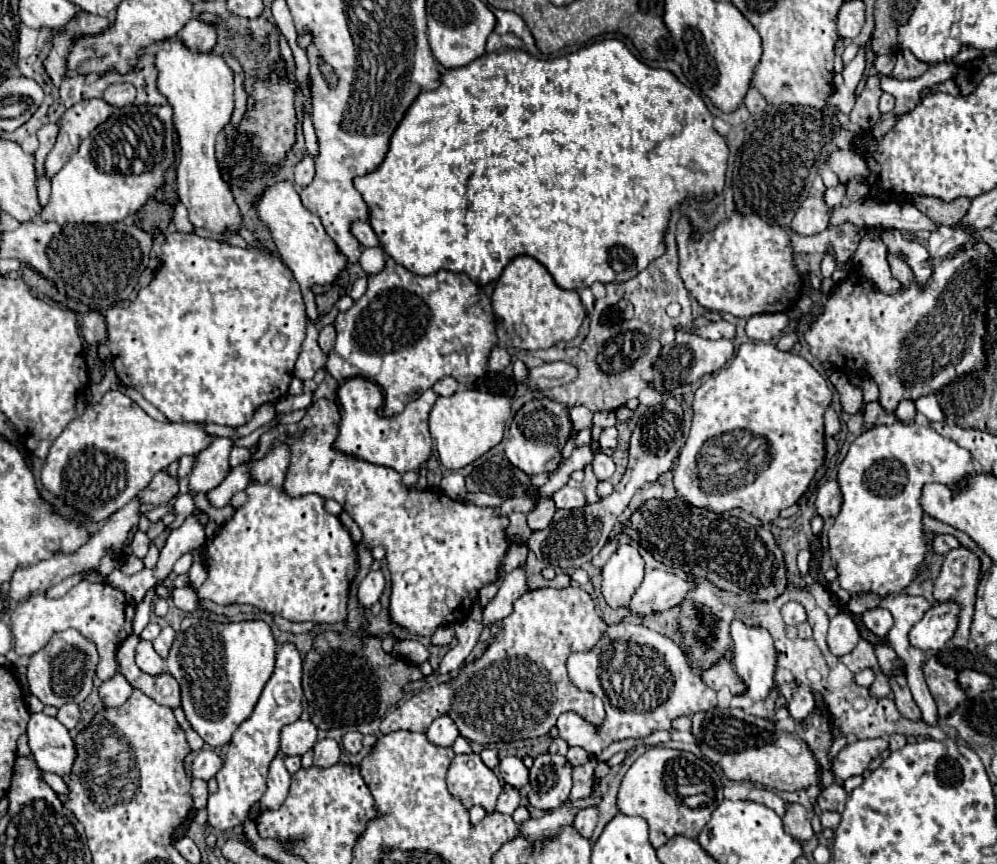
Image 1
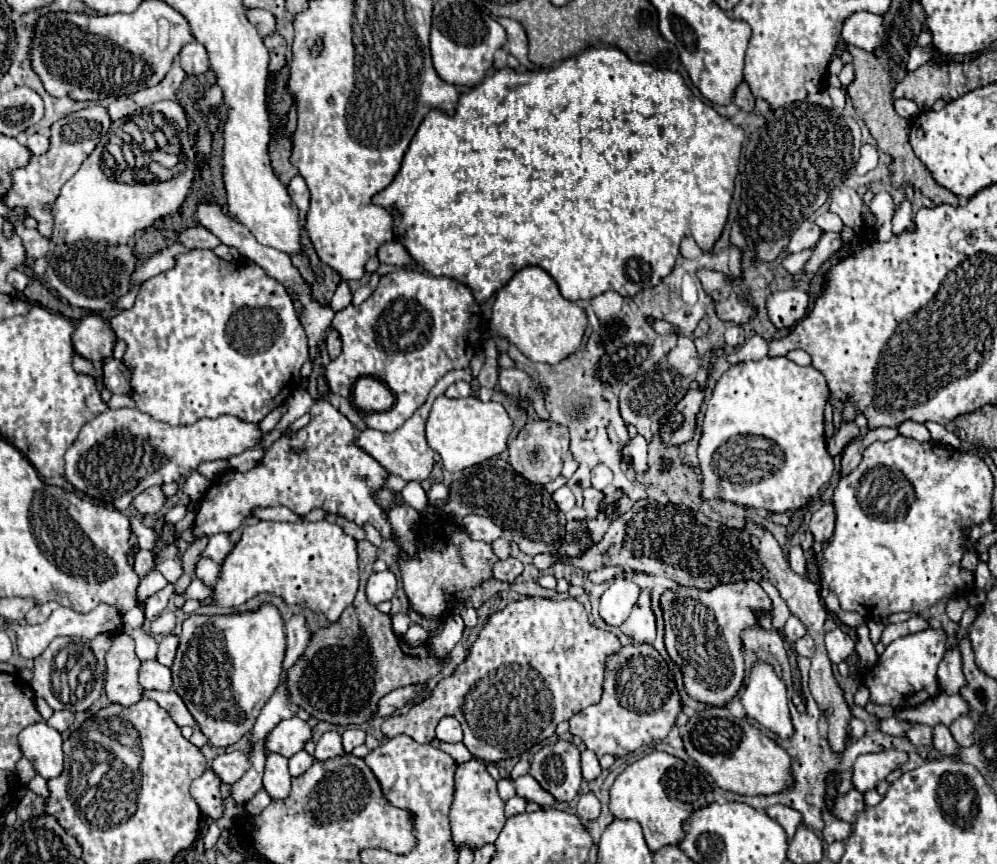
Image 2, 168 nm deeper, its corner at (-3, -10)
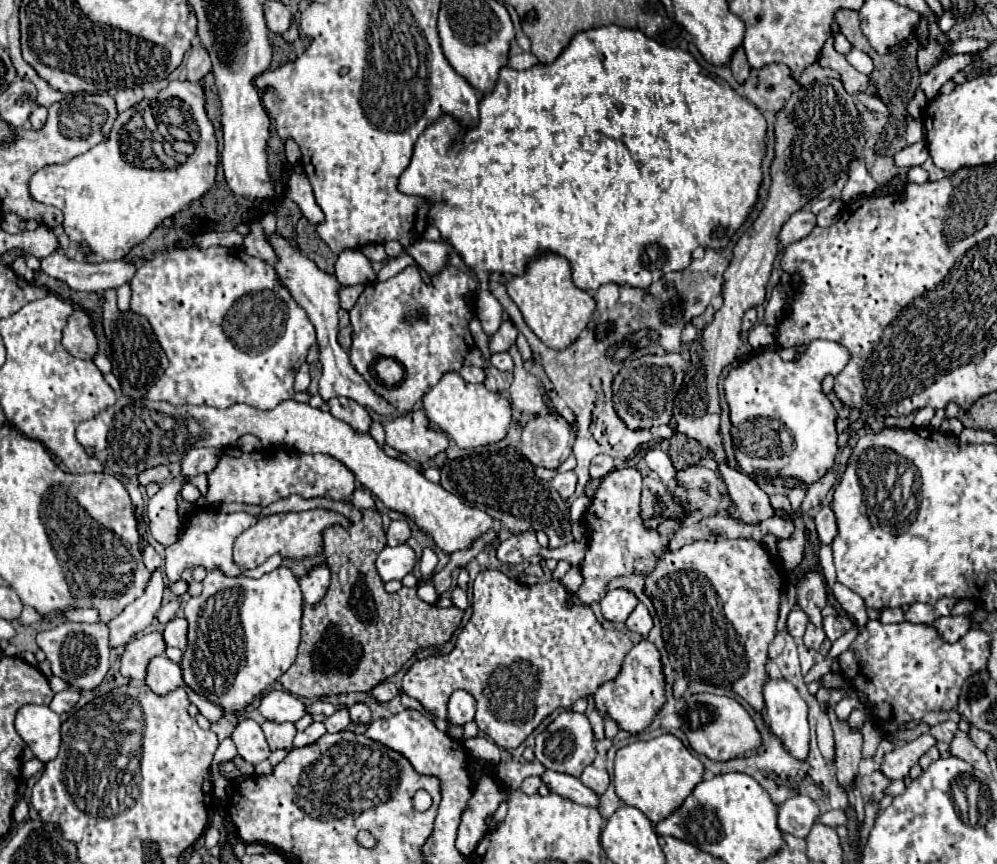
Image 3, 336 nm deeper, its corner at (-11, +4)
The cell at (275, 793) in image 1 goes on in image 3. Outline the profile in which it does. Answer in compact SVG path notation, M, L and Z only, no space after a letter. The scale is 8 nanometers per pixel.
M263 722L261 724L263 732L265 732L265 738L271 746L271 750L277 750L277 748L287 748L291 750L293 748L293 738L297 734L295 726L291 722L283 722L283 724L277 724L277 722Z

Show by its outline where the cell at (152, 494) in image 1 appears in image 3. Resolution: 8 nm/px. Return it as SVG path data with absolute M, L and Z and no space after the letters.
M161 464L161 466L153 466L153 468L143 470L143 472L139 474L139 484L141 484L141 486L147 486L149 482L163 484L167 476L169 476L169 468L167 468L167 466L163 466L163 464Z

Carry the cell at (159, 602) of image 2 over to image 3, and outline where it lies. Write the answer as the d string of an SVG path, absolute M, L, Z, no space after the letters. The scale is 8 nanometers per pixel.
M211 508L195 510L187 518L187 526L183 528L183 534L177 542L165 548L165 574L171 582L177 582L185 568L189 568L189 558L195 558L195 566L203 566L205 570L219 570L225 576L241 576L245 570L233 560L233 542L235 538L249 528L253 522L257 522L259 516L247 514L247 512L233 512L233 514L221 514Z

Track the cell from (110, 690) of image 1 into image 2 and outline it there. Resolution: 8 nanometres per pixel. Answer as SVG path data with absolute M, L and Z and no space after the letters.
M127 634L113 640L107 656L107 678L105 694L113 704L131 706L141 700L141 686L137 682L137 672L141 660L135 654L135 644Z

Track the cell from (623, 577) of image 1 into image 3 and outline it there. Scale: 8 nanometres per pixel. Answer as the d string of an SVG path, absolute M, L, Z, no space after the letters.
M609 590L607 596L601 600L603 618L609 622L625 622L637 602L639 600L629 590Z

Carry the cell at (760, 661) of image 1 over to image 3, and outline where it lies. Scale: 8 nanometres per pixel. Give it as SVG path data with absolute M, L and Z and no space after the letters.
M769 680L763 688L765 694L765 722L771 728L771 732L783 742L783 748L797 760L807 760L809 756L809 724L807 724L807 704L799 696L797 688L789 684L787 680Z

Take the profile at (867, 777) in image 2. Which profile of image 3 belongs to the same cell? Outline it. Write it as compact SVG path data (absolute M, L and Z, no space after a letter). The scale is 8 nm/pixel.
M923 734L915 738L913 742L907 742L893 752L885 754L885 760L881 764L881 772L891 780L903 780L909 776L909 770L919 764L919 758L935 746L935 738L931 734Z

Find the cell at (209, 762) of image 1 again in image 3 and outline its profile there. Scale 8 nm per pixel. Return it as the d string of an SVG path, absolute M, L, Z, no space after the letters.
M241 720L233 730L233 742L237 746L237 752L243 756L243 760L251 764L259 764L269 758L271 750L265 740L265 734L261 726L255 720Z

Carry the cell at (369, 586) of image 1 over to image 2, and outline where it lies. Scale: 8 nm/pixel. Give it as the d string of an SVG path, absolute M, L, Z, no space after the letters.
M391 570L385 572L373 572L371 578L367 580L367 600L371 604L381 604L385 600L391 600L397 588L397 578Z

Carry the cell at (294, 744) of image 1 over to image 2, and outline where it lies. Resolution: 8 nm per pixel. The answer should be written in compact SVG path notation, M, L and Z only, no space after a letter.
M293 716L277 724L277 728L273 728L267 740L267 750L291 758L299 750L303 750L309 740L311 740L311 726L303 722L299 716Z

